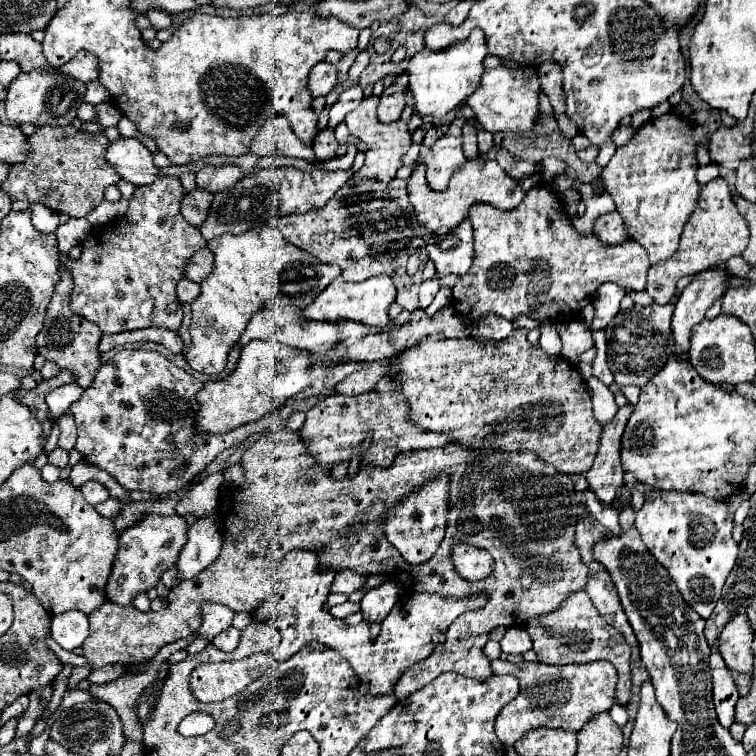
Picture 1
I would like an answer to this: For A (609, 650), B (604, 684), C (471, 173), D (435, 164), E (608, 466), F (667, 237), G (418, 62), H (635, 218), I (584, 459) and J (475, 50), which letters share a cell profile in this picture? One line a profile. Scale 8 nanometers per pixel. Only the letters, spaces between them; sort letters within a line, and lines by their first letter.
A
B
C
D
E
F H
G J
I

